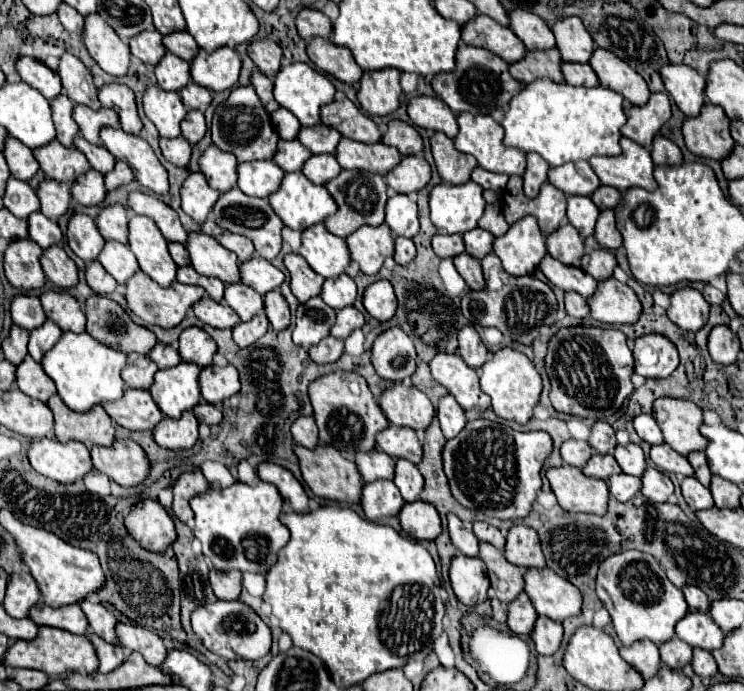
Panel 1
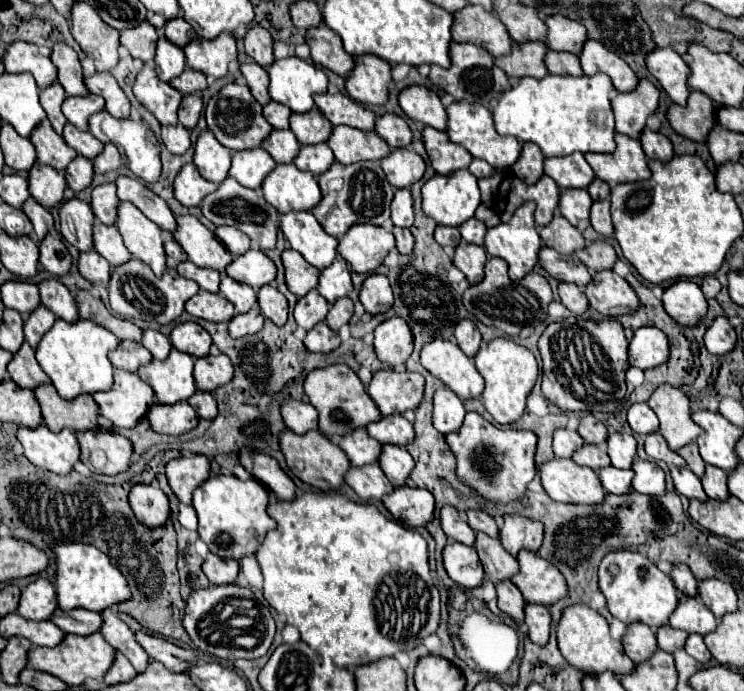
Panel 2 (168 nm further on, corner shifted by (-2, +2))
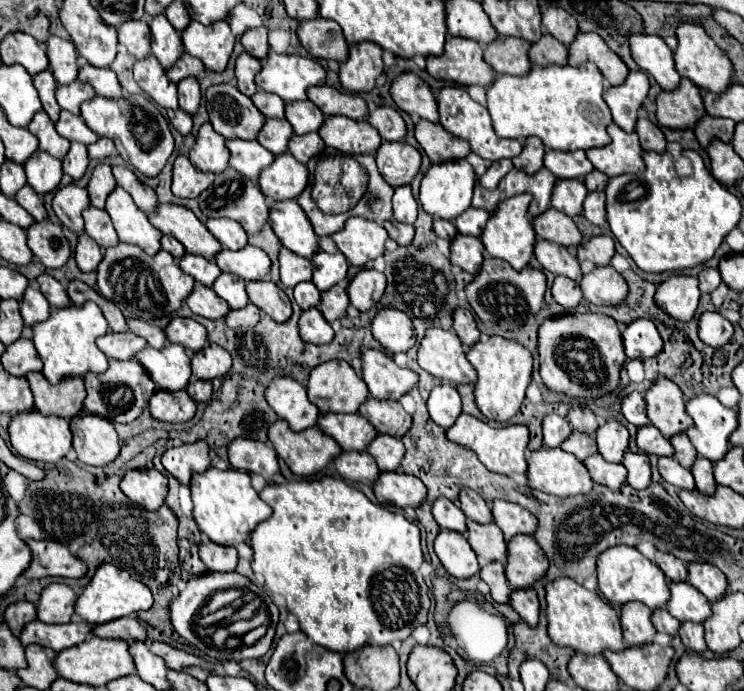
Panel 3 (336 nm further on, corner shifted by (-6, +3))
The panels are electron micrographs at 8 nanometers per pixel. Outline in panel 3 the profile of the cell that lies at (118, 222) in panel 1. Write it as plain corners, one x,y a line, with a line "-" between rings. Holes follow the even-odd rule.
100,163
94,169
94,173
92,173
90,181
88,181
88,187
86,187
88,195
90,195
90,203
94,207
102,209
106,199
108,199
108,195
110,195
110,191
114,187
116,187
116,181
114,181
114,175
112,175
112,167
106,165
106,163

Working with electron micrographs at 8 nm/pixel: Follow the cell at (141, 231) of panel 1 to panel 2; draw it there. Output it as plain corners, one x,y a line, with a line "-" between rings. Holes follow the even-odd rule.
120,202
116,228
120,230
124,244
134,258
148,264
156,276
166,272
166,252
160,228
148,220
134,204

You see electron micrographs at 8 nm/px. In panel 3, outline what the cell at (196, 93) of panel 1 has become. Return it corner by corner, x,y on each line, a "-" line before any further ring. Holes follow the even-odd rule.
186,51
180,55
180,59
170,67
166,69
166,75
170,81
178,83
180,79
188,77
188,75
194,75
194,77
200,77
204,73
204,63
200,63
200,59
188,55

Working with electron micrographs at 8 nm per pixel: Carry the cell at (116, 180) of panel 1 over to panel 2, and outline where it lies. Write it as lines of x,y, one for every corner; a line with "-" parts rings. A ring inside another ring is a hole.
106,144
104,152
94,160
94,172
96,174
106,174
106,172
112,172
112,170
118,170
120,166
122,166
120,152
112,144

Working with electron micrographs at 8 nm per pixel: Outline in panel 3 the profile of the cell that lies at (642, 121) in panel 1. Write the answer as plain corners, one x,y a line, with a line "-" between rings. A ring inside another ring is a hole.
630,71
622,85
608,87
604,91
604,101
610,107
612,119
624,131
628,133
634,131
638,109
642,107
642,101
646,99
648,89
650,89
648,77
642,71

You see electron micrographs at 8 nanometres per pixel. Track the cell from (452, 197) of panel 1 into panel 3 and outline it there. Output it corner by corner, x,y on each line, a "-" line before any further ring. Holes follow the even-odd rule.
454,159
454,161
430,165
420,183
420,203
428,215
454,221
462,211
470,207
474,181
476,181
476,175
472,171
472,165
466,159

